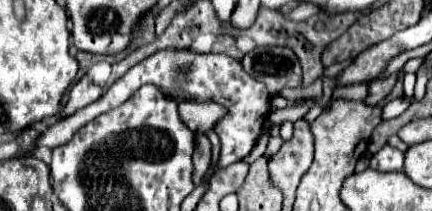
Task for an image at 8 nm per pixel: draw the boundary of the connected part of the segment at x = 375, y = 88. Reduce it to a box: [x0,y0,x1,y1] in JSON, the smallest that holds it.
[366,74,398,104]

